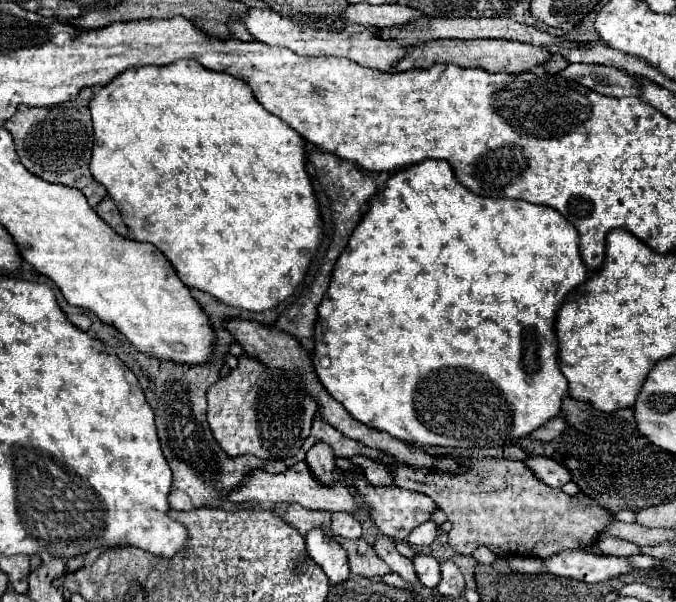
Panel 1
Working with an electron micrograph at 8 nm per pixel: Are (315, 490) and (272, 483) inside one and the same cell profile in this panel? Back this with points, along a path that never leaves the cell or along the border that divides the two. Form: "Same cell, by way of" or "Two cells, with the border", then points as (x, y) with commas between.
Same cell, by way of (306, 490)

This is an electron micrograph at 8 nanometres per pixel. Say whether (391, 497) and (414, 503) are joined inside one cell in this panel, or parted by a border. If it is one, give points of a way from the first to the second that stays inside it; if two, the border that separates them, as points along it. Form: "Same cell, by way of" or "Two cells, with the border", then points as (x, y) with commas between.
Same cell, by way of (402, 502)

